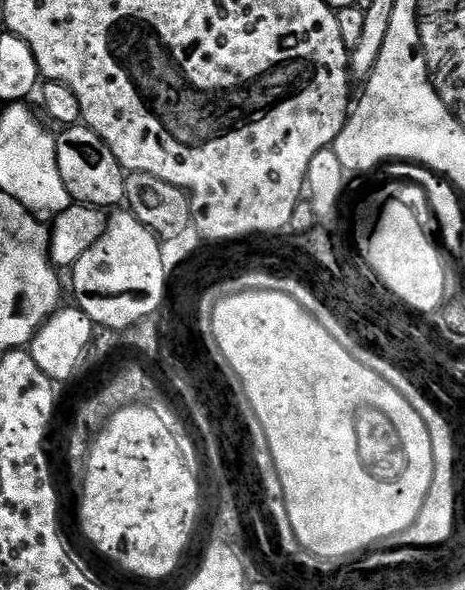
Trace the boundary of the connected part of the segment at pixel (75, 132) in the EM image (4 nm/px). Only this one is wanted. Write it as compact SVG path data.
M85 126L67 128L61 134L63 136L57 137L56 158L60 166L60 178L68 190L71 201L103 210L121 205L126 199L127 173L118 165L118 159L114 157L112 150L108 150L103 140L91 128Z

